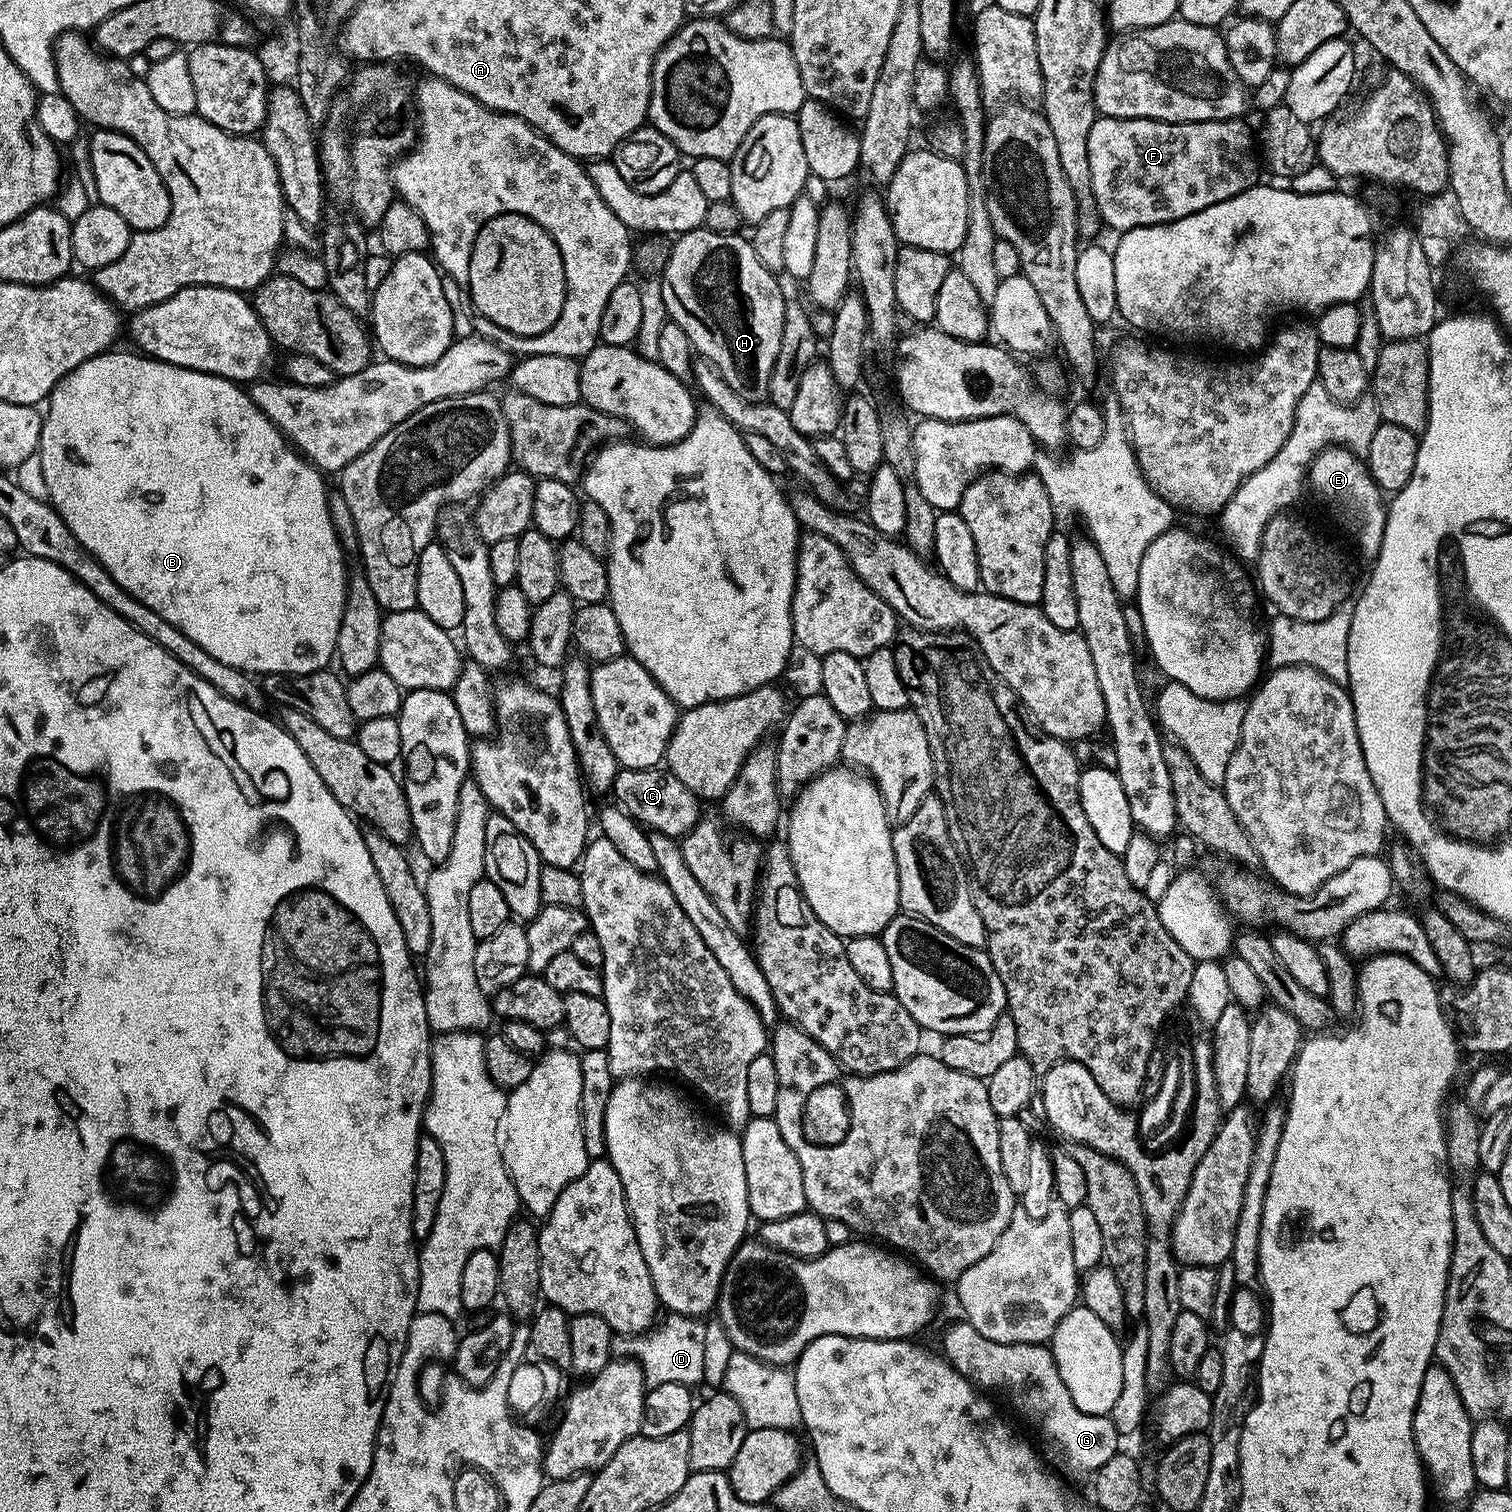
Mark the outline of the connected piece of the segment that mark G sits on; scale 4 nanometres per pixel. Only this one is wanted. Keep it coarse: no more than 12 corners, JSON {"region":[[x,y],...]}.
{"region":[[944,1332],[943,1357],[1012,1400],[1060,1447],[1072,1476],[1121,1451],[1111,1415],[1084,1414],[1051,1347]]}

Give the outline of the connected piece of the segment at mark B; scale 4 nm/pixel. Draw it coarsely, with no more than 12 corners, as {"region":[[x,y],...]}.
{"region":[[109,350],[48,503],[249,674],[325,671],[320,469],[233,381]]}

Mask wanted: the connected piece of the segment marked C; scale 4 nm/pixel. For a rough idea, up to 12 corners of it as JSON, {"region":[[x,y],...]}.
{"region":[[663,767],[621,768],[615,803],[645,829],[682,838],[701,801]]}

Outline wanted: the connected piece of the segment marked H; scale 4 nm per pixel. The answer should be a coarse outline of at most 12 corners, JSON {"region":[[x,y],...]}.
{"region":[[675,237],[670,320],[743,400],[768,400],[786,295],[751,239]]}

